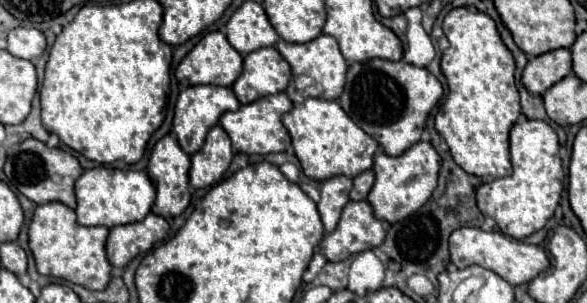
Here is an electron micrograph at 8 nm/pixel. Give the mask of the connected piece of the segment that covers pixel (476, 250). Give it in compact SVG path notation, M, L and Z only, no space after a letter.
M459 228L457 232L453 232L453 236L449 238L449 252L451 252L451 262L457 268L467 268L471 264L483 266L483 268L499 274L511 286L527 284L537 274L541 274L543 270L549 268L549 258L541 246L525 244L525 242L509 238L501 232L485 232L481 228Z

